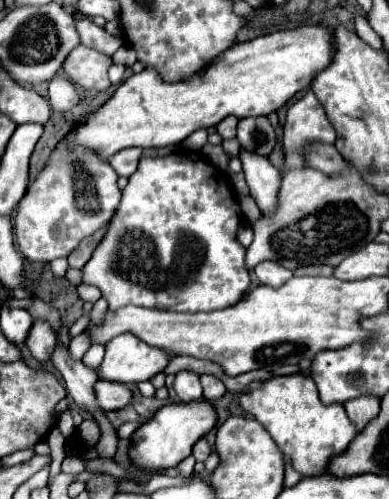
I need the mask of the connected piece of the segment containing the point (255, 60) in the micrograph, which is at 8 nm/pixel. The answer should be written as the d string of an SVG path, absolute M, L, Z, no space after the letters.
M303 25L291 31L259 35L245 43L235 43L211 59L199 75L167 83L157 69L147 67L125 79L115 93L93 111L85 123L67 139L67 149L87 147L103 161L129 147L169 147L179 145L197 129L217 125L227 115L259 117L283 107L297 91L309 87L317 71L333 57L331 31L321 25Z

